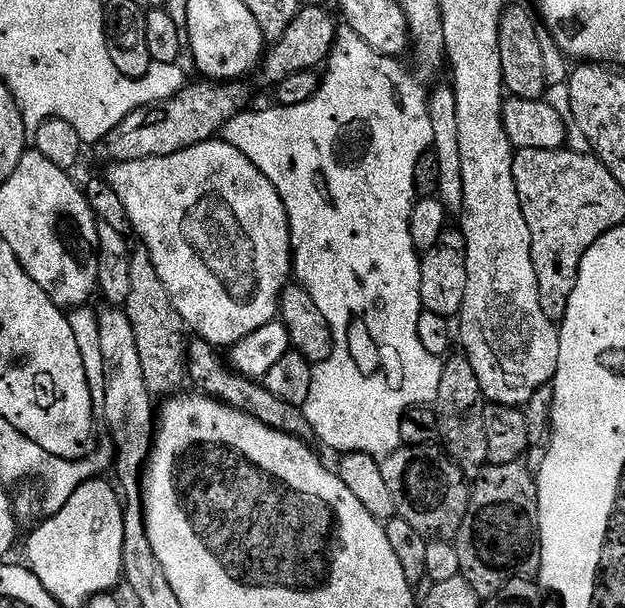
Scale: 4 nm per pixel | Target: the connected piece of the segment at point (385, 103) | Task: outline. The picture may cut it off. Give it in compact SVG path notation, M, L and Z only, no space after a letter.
M340 28L335 45L325 62L327 74L325 72L322 74L318 91L308 101L297 103L297 107L279 105L274 107L275 109L259 109L256 113L244 111L229 119L229 123L221 130L222 140L237 147L237 151L241 151L241 155L245 155L249 163L253 163L253 167L257 167L257 171L261 171L261 175L265 175L265 179L269 179L269 183L273 183L273 187L277 189L277 195L281 197L281 203L285 205L289 217L294 280L311 296L313 303L317 303L321 315L325 315L325 323L329 323L331 328L333 335L331 357L312 368L309 399L301 408L309 419L309 427L313 427L314 440L336 449L336 454L339 455L364 453L382 459L397 451L403 445L401 419L410 409L434 406L444 364L440 358L429 355L429 351L421 347L421 339L417 335L419 316L425 311L421 299L421 254L413 247L413 235L409 231L411 212L417 200L415 168L418 167L423 152L426 149L428 152L433 146L433 119L427 106L428 90L423 90L422 83L403 70L401 62L402 60L373 51L373 47L369 47L369 43L365 43L365 39L361 39L361 35L357 35L353 30Z

